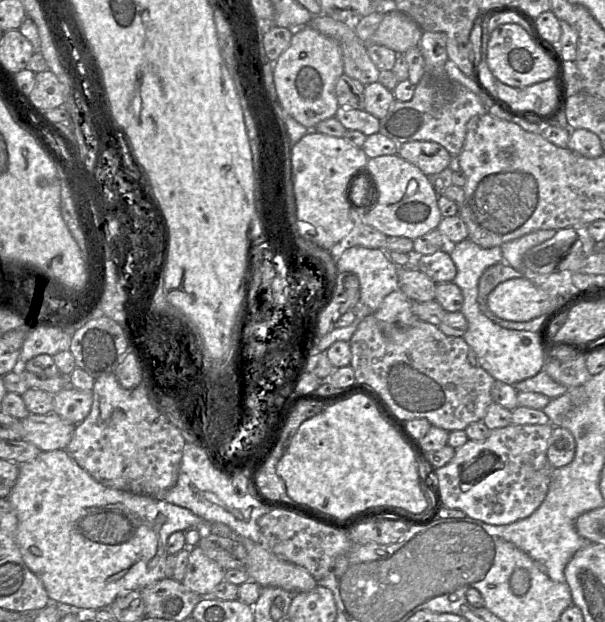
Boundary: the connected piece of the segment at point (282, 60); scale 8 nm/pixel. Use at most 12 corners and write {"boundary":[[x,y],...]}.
{"boundary":[[306,25],[272,64],[278,99],[315,129],[339,107],[338,42]]}

